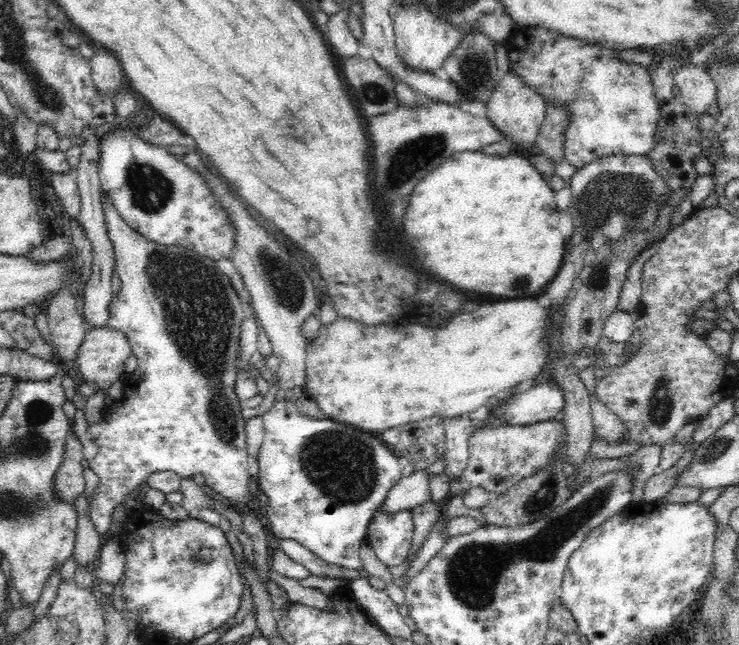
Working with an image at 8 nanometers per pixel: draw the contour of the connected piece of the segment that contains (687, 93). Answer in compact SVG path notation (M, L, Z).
M682 63L677 67L673 79L678 98L694 114L706 113L708 106L715 103L715 82L700 65Z

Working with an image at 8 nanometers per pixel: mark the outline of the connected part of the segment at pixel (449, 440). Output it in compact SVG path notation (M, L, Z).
M464 414L458 418L446 419L445 469L442 473L450 480L459 480L469 461L469 439L478 424Z

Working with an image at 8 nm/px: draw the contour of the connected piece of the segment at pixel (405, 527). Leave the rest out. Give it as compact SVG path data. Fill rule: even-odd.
M411 510L376 512L367 528L364 545L372 547L381 563L389 567L404 562L416 528Z

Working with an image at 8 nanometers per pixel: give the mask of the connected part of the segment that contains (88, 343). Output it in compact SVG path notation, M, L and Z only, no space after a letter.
M106 326L88 328L74 359L82 378L106 392L117 380L122 380L123 364L130 356L126 335Z

